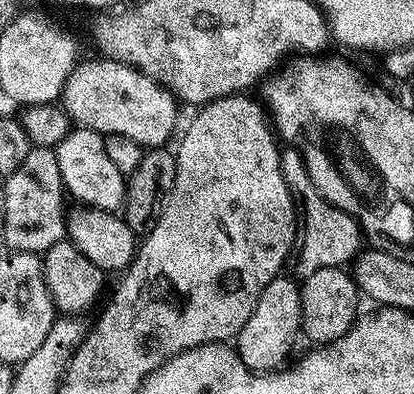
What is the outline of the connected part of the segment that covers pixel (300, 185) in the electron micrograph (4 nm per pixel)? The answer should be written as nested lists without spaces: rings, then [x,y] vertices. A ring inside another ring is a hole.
[[[291,156],[283,158],[282,172],[286,187],[292,190],[292,196],[298,199],[299,208],[302,210],[302,228],[298,233],[298,248],[294,253],[294,261],[296,257],[295,276],[303,279],[314,275],[314,271],[322,271],[322,267],[342,267],[351,262],[361,250],[362,230],[359,221],[331,205],[327,198],[313,187],[299,156]]]

